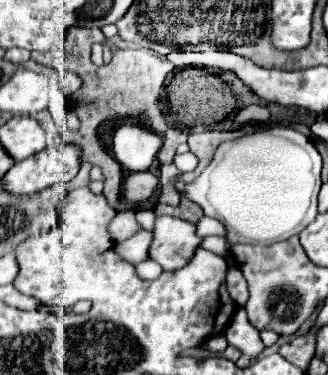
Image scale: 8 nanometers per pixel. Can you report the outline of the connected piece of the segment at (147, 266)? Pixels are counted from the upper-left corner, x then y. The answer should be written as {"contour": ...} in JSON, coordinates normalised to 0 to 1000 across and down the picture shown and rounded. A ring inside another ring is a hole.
{"contour":[[[442,693],[442,699],[418,704],[418,709],[412,709],[412,720],[418,720],[418,731],[424,731],[436,747],[479,741],[479,736],[497,725],[497,720],[466,699],[466,693]]]}

